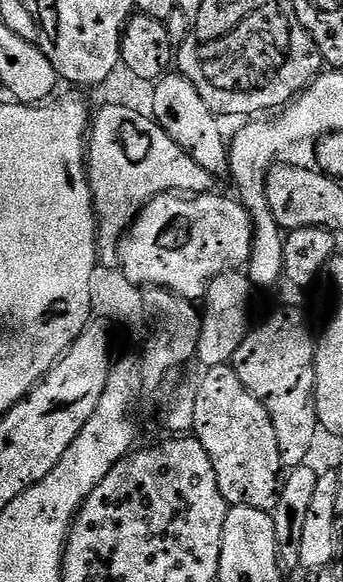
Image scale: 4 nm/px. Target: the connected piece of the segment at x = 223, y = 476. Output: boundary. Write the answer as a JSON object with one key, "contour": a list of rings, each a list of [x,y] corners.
{"contour":[[[233,366],[212,367],[205,372],[202,385],[194,400],[193,438],[204,445],[208,457],[212,461],[212,469],[216,469],[216,481],[220,485],[220,493],[224,493],[226,502],[231,507],[247,507],[273,512],[282,494],[284,468],[280,457],[280,445],[276,445],[276,429],[272,425],[272,417],[268,417],[268,409],[246,388],[244,381],[234,372]]]}

